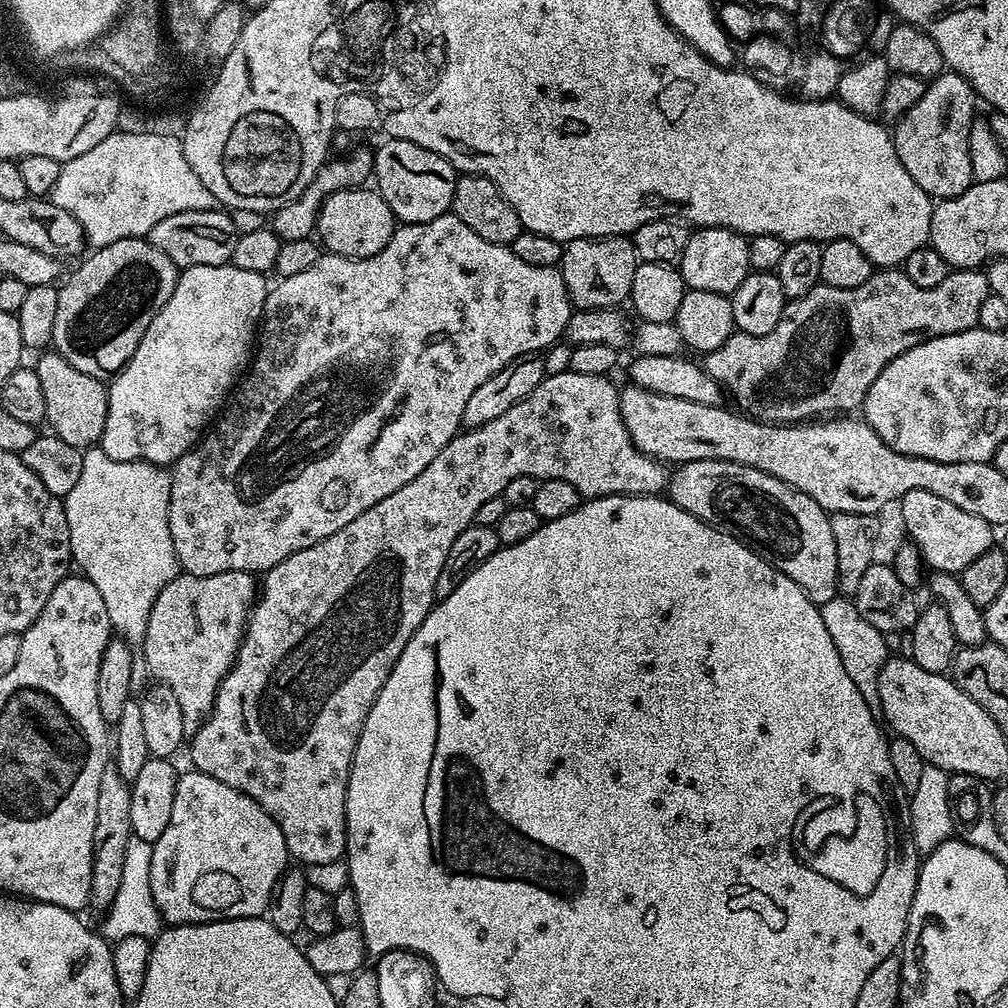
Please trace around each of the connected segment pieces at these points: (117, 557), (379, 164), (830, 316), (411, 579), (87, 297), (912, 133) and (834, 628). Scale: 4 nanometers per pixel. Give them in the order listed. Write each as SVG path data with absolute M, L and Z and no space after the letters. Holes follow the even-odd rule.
M93 446L84 452L82 475L78 477L74 490L63 497L75 567L80 567L77 569L90 582L94 582L94 586L98 586L98 594L102 594L102 602L106 602L106 614L110 614L113 633L131 646L143 645L150 610L162 586L170 583L181 571L168 521L171 485L172 477L167 467L148 464L144 460L118 462L99 446Z
M391 138L374 152L374 184L400 224L421 224L445 215L451 209L454 186L458 179L455 166L434 150L426 150L414 142Z
M876 270L873 271L871 278L866 282L862 282L862 286L858 286L852 290L838 290L829 284L818 283L814 286L814 290L810 290L805 296L797 296L791 302L785 303L784 313L778 322L778 326L774 326L774 330L770 330L770 334L746 334L745 332L733 332L730 338L726 338L726 342L718 350L707 353L703 357L702 367L710 374L710 378L719 380L725 393L729 397L736 399L735 407L741 413L747 414L753 420L767 422L769 424L791 424L793 422L808 422L813 418L823 417L825 414L848 414L851 408L859 409L864 403L866 394L870 390L870 386L874 386L874 378L878 378L878 374L882 374L882 370L888 361L893 360L898 354L902 354L911 348L908 346L908 340L912 340L912 336L908 336L908 332L912 332L912 324L916 324L916 328L920 328L920 332L924 332L924 324L920 324L920 316L912 316L912 308L904 308L904 304L912 304L912 300L924 300L924 304L932 304L932 300L936 300L936 304L940 304L940 324L944 324L944 336L946 334L954 334L955 332L965 332L978 325L978 310L982 307L982 302L986 302L986 298L990 295L988 291L988 277L980 270L952 270L949 271L945 280L940 285L934 286L933 289L920 289L907 277L903 270ZM824 324L828 324L828 328L832 328L832 332L840 332L840 336L856 336L856 348L852 348L852 352L844 352L844 356L824 356Z
M569 370L564 373L554 374L553 376L545 375L544 380L538 382L538 386L534 386L534 390L530 390L530 394L526 394L526 398L522 398L522 402L510 406L510 410L506 410L506 414L498 414L498 418L494 418L494 422L486 422L482 426L469 428L457 434L457 436L441 450L438 454L438 458L434 458L434 462L430 462L430 466L426 466L426 470L422 470L422 474L418 474L418 478L406 482L406 486L402 486L402 490L394 490L394 494L390 494L390 498L382 498L382 502L378 502L378 506L370 506L370 510L366 510L366 514L358 514L358 518L354 518L354 522L342 526L342 530L330 534L330 538L322 538L318 542L314 542L314 546L306 546L306 550L298 550L298 554L290 554L290 558L282 558L282 562L278 562L278 566L274 566L269 572L263 573L262 591L257 595L256 602L252 605L248 613L248 623L244 630L244 641L240 643L240 649L236 655L236 660L232 663L232 669L224 675L222 682L218 686L216 700L212 703L212 711L209 712L208 719L197 727L200 729L197 730L196 737L192 740L191 767L202 774L210 774L210 778L218 778L218 782L226 782L226 786L234 786L234 790L238 790L242 794L254 798L254 802L258 802L258 806L262 806L262 810L266 810L266 814L270 814L270 818L274 818L274 822L278 822L278 826L286 838L289 857L291 857L293 861L301 860L301 862L296 862L307 866L309 864L317 864L318 862L334 862L335 860L341 859L341 857L345 855L348 846L346 790L348 789L348 779L350 778L350 766L354 758L354 750L358 746L358 738L362 734L364 719L366 718L366 714L370 714L370 706L374 706L374 702L378 698L378 694L382 690L386 678L390 678L390 670L394 670L394 666L398 662L402 650L406 650L406 642L410 642L410 638L418 630L418 626L422 626L422 622L428 616L428 611L432 609L432 605L437 599L436 583L438 582L438 574L442 574L442 566L446 562L446 554L450 554L450 546L454 546L454 538L458 538L458 534L462 534L462 530L466 530L474 523L478 510L482 507L482 502L487 502L490 498L494 498L495 496L503 496L508 483L514 478L522 478L523 476L532 476L535 480L539 481L562 478L562 482L570 482L570 486L574 486L574 490L578 490L578 494L582 498L595 498L598 496L659 496L668 487L669 475L670 472L666 467L665 461L656 460L652 456L647 456L642 450L638 450L638 446L634 446L634 442L630 438L630 434L624 425L624 419L620 417L620 393L617 385L612 385L606 377L595 376L592 372L575 372L575 370Z
M139 236L110 242L110 246L102 246L91 254L93 256L85 255L73 270L72 277L59 285L58 314L54 318L51 347L66 358L70 366L82 370L82 374L111 378L130 362L134 350L138 350L138 342L142 342L142 334L146 334L146 326L154 322L154 314L158 314L158 310L166 306L170 294L174 294L178 269L162 250Z
M945 70L925 83L922 98L918 98L918 102L914 102L914 106L910 106L910 110L906 110L904 117L895 121L891 129L890 135L902 166L906 166L906 174L910 174L910 178L914 178L914 182L918 182L918 186L922 186L924 193L932 197L933 201L954 198L965 192L974 182L968 135L972 122L978 116L976 104L978 105L978 97L966 78L962 78L957 72Z
M837 594L829 602L819 605L819 609L822 622L825 623L826 630L829 631L830 638L837 647L846 674L853 679L854 686L857 686L872 712L879 713L881 700L878 698L878 674L890 654L886 648L885 635L858 613L855 601L849 597Z

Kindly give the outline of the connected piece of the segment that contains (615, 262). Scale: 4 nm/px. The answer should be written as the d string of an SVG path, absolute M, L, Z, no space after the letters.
M601 236L590 240L569 240L559 270L566 282L568 296L577 309L620 308L632 295L636 251L628 236Z

